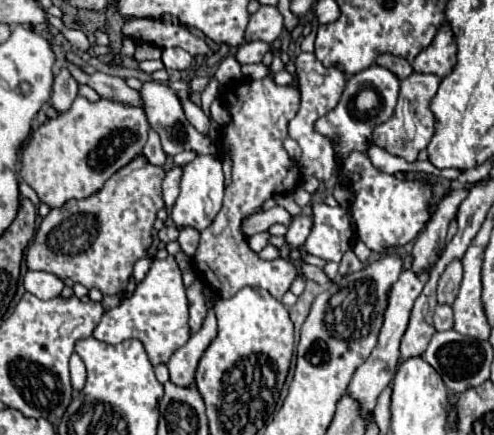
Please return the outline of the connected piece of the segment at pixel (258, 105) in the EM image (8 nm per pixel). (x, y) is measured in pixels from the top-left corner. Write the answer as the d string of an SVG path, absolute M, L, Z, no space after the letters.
M244 78L234 86L226 86L224 90L226 92L220 98L228 106L230 122L222 128L220 146L232 158L232 182L226 186L220 214L200 234L200 246L192 262L198 280L210 290L216 290L220 298L232 298L240 288L254 286L264 288L274 298L282 300L294 278L298 278L296 266L284 258L262 260L256 252L250 250L240 226L244 218L260 212L268 198L294 192L300 182L300 168L282 146L284 138L288 136L288 122L300 108L300 92L292 86L278 86L272 78Z

